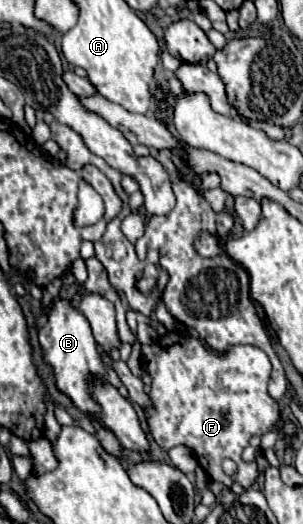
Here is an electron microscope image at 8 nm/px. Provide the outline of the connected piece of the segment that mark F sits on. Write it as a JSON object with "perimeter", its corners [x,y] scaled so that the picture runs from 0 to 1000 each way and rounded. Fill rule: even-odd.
{"perimeter":[[[551,635],[538,647],[498,658],[472,658],[465,674],[472,674],[479,700],[505,719],[492,754],[498,754],[498,765],[512,769],[512,792],[485,792],[485,800],[492,800],[492,819],[512,845],[538,861],[558,861],[578,849],[611,849],[644,865],[650,884],[690,903],[690,914],[723,918],[749,929],[762,929],[769,918],[789,918],[802,929],[822,929],[848,914],[848,887],[809,884],[795,876],[795,865],[835,830],[868,830],[927,807],[921,773],[881,750],[881,731],[894,712],[894,693],[881,677],[855,670],[855,662],[776,658],[749,670],[743,681],[716,681],[703,670],[683,670],[677,655],[663,655],[657,647],[591,639],[591,635]],[[743,872],[782,884],[776,906],[736,903],[729,880]]]}

